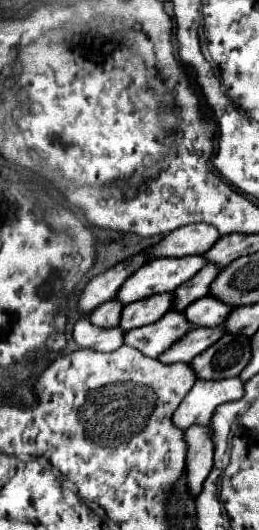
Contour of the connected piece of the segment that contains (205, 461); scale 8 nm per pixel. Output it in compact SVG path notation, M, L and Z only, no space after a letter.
M193 425L185 431L187 439L187 479L193 495L199 495L201 485L213 469L213 433L209 427Z

